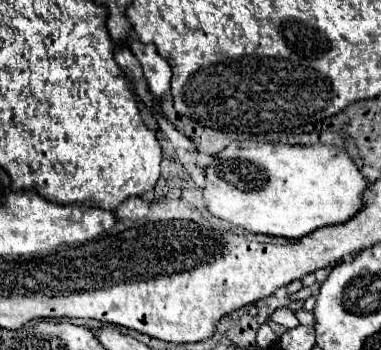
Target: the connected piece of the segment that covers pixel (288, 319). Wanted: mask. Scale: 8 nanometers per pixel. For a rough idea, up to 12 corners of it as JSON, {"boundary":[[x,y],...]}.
{"boundary":[[287,308],[277,309],[269,318],[287,329],[300,325],[295,313]]}

